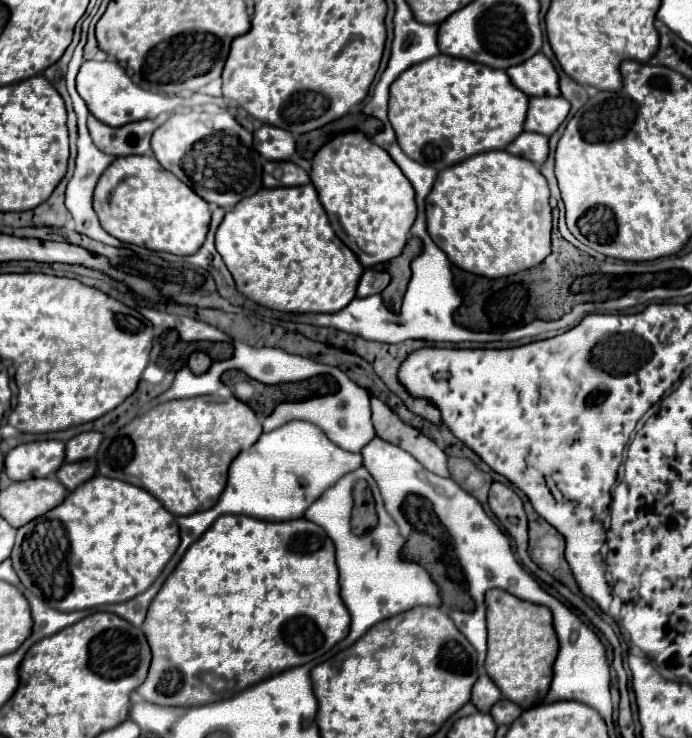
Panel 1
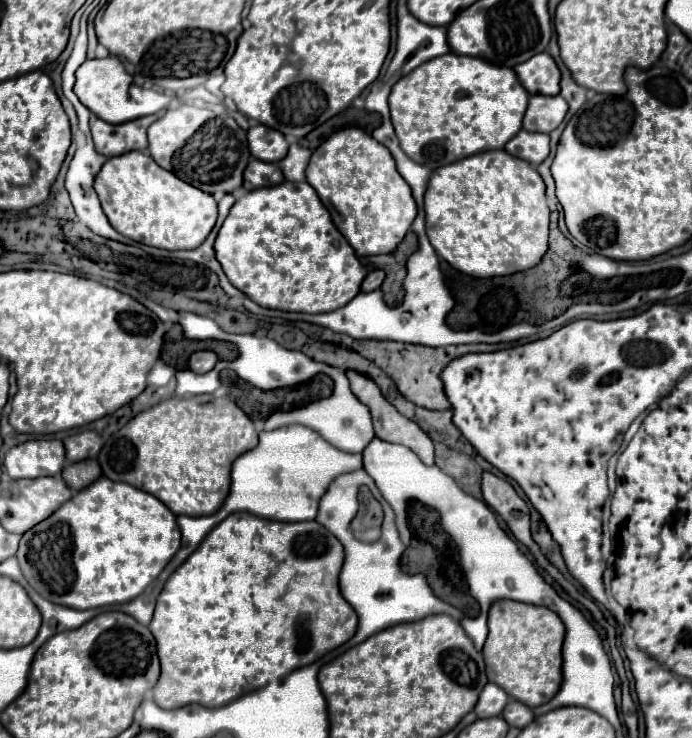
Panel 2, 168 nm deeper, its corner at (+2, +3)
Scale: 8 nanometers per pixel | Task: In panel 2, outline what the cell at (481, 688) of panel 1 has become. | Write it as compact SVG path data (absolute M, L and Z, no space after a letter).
M489 683L483 689L483 693L481 693L481 697L479 697L477 705L475 705L475 713L479 715L479 719L499 717L503 713L503 709L505 709L507 701L509 701L509 695L499 685Z

